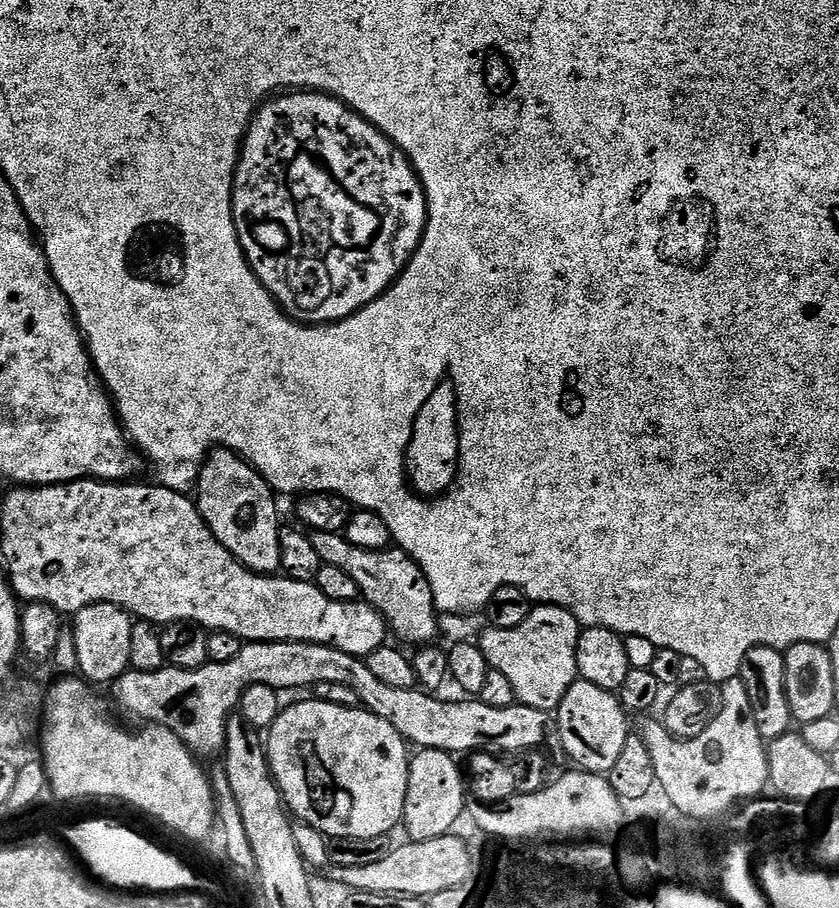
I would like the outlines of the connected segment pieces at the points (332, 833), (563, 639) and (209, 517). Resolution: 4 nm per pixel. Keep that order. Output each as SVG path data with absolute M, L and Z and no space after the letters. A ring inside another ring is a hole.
M315 698L300 700L297 704L285 707L278 714L278 718L272 727L266 732L266 751L268 754L268 765L272 768L272 777L276 779L276 784L280 787L280 795L284 797L287 811L301 825L318 830L333 841L348 839L370 839L379 835L386 835L393 831L395 824L399 825L404 819L404 803L406 802L406 790L408 789L408 762L410 759L409 745L390 726L390 722L382 722L374 713L369 712L363 706L334 706L330 702L322 702Z
M536 606L522 626L510 630L491 626L485 629L478 637L478 643L489 669L506 674L519 703L545 714L555 713L580 674L578 640L582 626L574 614L564 608Z
M218 447L208 453L204 465L200 468L200 476L196 479L194 499L196 509L202 514L206 526L210 526L214 538L218 538L218 542L226 546L226 550L230 550L230 554L239 564L257 574L276 574L281 571L280 529L282 521L276 513L277 497L272 487L256 473L256 469L246 463L237 452L231 452L229 448Z

